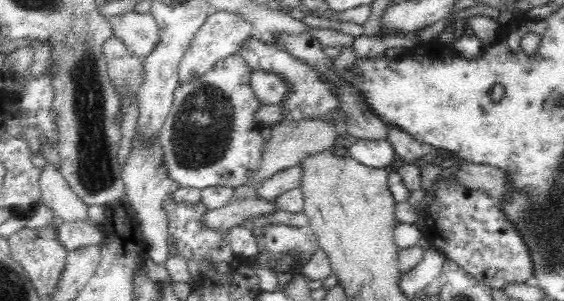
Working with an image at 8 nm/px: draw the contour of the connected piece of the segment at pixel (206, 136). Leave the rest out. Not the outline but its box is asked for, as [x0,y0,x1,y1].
[158,53,265,190]

